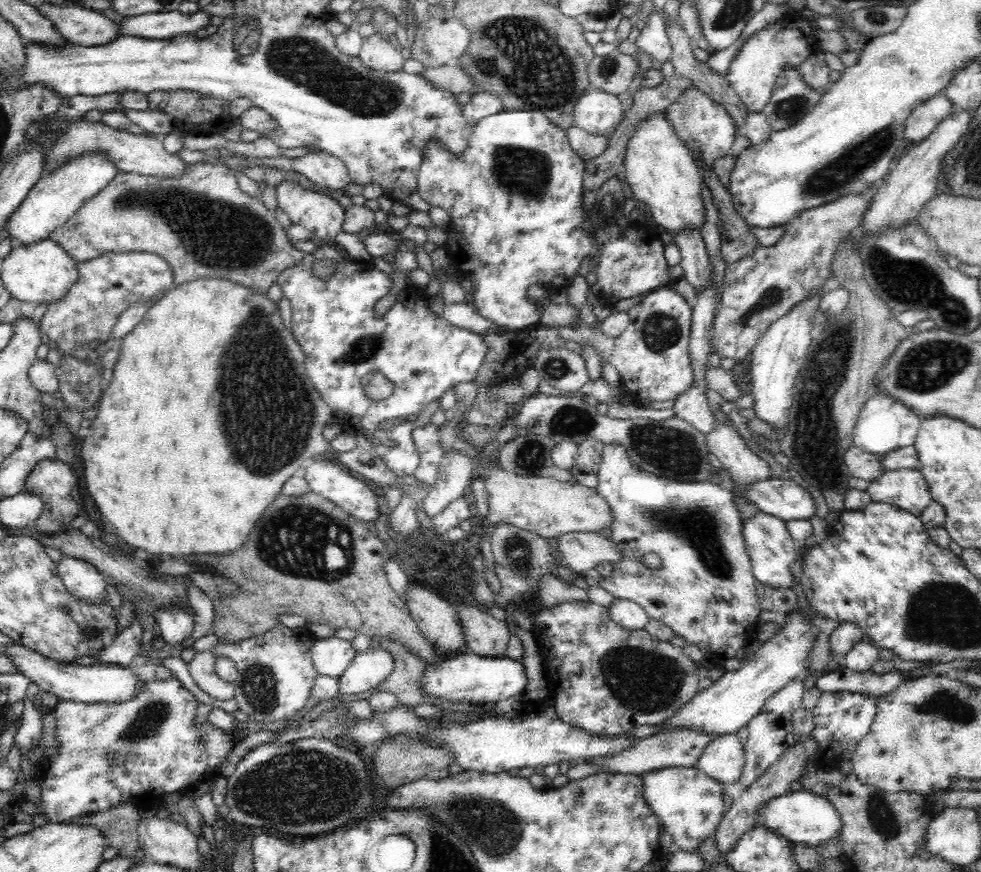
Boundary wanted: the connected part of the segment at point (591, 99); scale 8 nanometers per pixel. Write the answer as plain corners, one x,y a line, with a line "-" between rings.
591,87
575,105
573,125
589,134
611,137
622,123
623,107
611,93

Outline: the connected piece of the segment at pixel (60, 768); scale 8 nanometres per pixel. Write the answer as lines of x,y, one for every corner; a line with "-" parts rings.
156,680
150,686
144,682
142,692
136,692
132,700
118,704
101,701
98,704
59,701
55,706
58,718
58,742
60,754
52,762
42,786
42,804
24,804
22,810
30,816
44,814
48,823
69,822
81,815
108,811
118,805
132,804
139,809
159,806
163,794
179,792
196,780
215,779
214,768
229,755
233,748
231,735
223,733
215,725
194,725
197,702
194,695
177,680

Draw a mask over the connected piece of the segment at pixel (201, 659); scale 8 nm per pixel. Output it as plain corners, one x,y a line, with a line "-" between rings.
209,650
197,652
189,664
190,676
196,687
214,698
214,700
230,700
234,696
235,683
224,681
216,673
217,658

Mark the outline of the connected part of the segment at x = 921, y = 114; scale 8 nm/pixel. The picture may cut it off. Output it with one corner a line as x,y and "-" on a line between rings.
939,93
912,110
906,122
904,137
908,142
921,143
932,135
946,117
956,111
950,99

